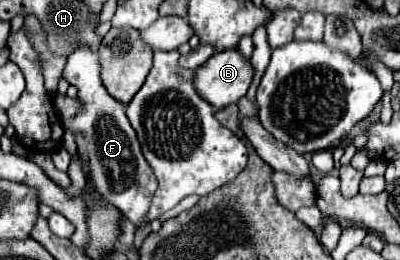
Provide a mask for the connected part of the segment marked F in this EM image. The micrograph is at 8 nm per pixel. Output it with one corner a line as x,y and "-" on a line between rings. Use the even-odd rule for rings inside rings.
81,42
67,58
63,78
79,90
77,100
81,102
81,110
73,118
65,120
63,126
75,134
77,150
83,162
87,162
89,186
105,202
121,210
127,220
139,226
145,218
145,212
149,210
153,192
157,190
157,180
151,172
151,166
143,158
137,134
125,116
125,106
119,100
111,98
111,94
107,94
107,88
101,82
99,52
91,50
91,46

